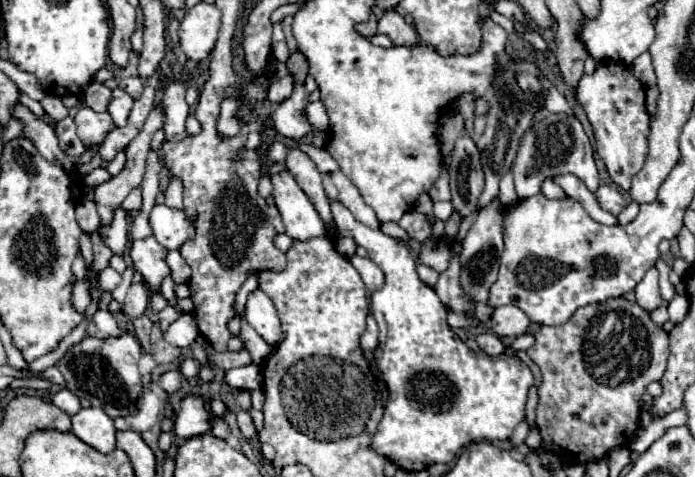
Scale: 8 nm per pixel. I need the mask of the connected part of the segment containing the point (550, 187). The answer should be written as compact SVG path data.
M550 178L542 182L542 194L544 194L546 198L564 198L564 196L566 196L564 190L560 190L560 186L556 186Z

